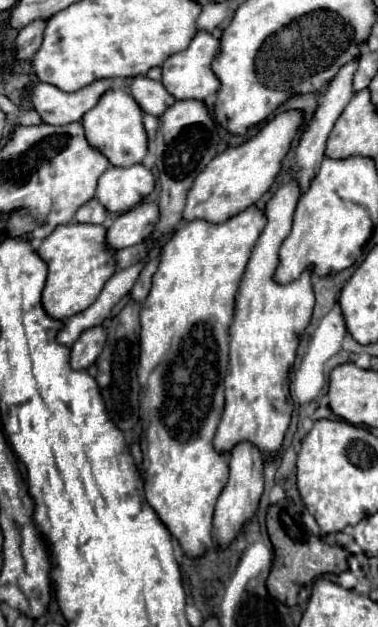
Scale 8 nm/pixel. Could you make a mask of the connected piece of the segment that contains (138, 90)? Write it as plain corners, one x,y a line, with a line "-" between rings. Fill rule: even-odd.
135,76
131,82
131,96
141,106
143,112
149,112
153,116
161,116
175,98
165,90
165,86
157,80
151,80
147,76

